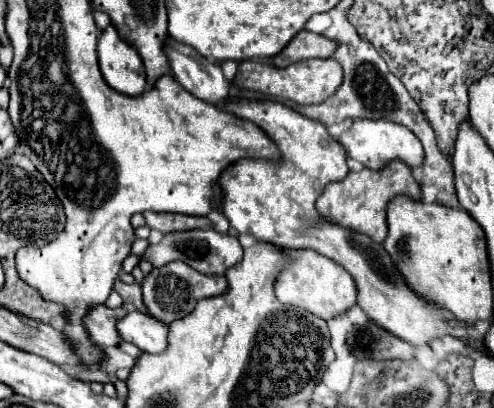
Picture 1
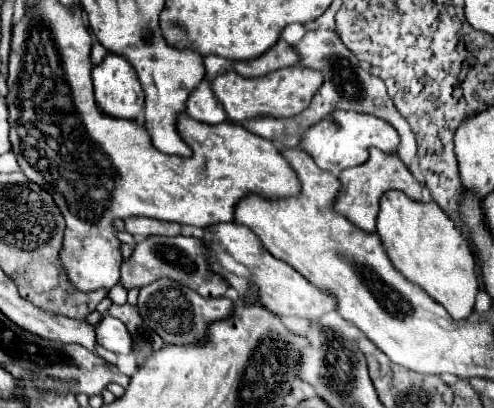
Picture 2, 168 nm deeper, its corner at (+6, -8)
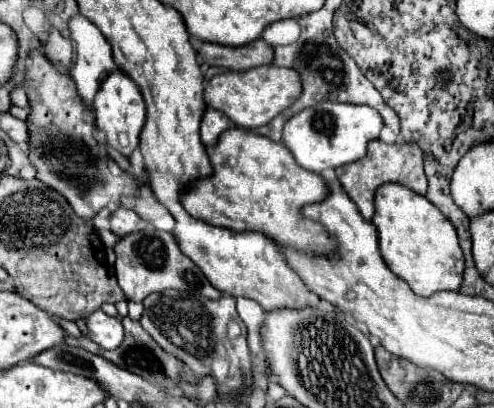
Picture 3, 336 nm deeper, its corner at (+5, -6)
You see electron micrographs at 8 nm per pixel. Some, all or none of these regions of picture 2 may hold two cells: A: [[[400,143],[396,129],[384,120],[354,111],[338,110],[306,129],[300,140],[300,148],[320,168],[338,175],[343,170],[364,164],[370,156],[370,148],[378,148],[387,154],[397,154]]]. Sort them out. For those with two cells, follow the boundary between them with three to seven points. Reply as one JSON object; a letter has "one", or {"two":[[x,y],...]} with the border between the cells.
{"A":"one"}

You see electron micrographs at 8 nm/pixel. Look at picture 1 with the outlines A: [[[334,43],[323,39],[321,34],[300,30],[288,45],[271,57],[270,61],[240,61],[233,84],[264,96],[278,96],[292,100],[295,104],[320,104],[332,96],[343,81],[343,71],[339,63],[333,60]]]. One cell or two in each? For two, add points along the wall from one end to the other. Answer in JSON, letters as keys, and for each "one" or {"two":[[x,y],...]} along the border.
{"A":{"two":[[330,57],[301,59],[285,67],[276,67],[270,61]]}}

